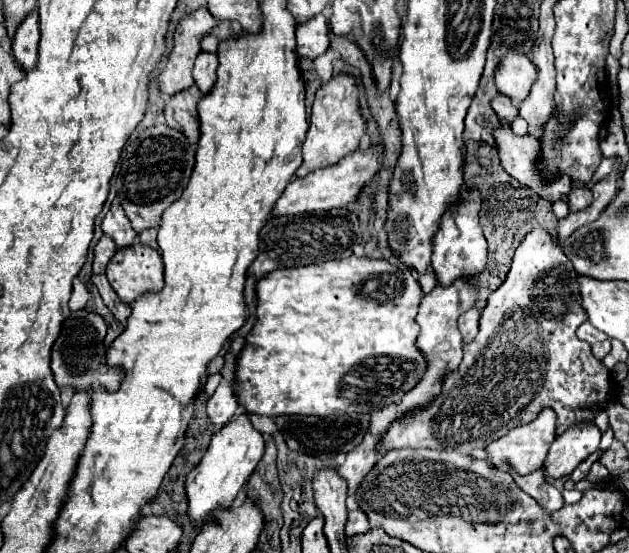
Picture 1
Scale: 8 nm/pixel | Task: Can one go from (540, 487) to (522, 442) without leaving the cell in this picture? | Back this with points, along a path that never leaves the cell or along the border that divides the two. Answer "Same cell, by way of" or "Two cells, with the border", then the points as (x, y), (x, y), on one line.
Two cells, with the border (505, 466), (513, 466), (514, 470), (519, 475), (530, 475), (535, 471), (544, 470)

